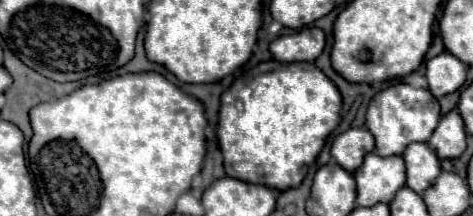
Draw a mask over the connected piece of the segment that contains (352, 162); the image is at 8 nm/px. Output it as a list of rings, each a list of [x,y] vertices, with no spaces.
[[[352,127],[338,135],[332,143],[332,157],[340,167],[354,173],[356,167],[364,161],[364,155],[374,151],[372,133],[364,127]]]

